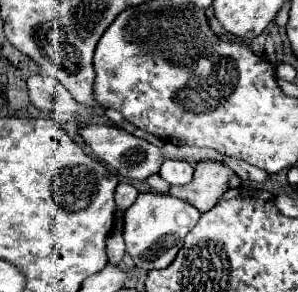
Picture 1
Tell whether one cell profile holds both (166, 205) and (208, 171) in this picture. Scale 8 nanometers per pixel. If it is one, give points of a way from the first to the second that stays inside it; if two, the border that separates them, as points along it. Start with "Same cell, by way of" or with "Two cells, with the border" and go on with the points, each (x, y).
Two cells, with the border (168, 194), (187, 201), (202, 213)

